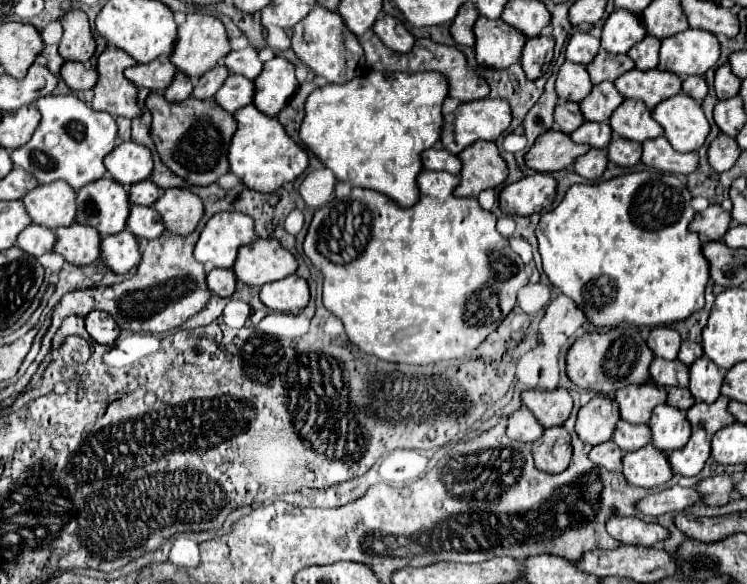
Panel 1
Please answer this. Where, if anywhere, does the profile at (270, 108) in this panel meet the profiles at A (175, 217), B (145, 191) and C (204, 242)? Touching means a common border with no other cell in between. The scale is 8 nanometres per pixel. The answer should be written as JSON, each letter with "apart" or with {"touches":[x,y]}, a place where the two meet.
{"A":"apart","B":"apart","C":"apart"}

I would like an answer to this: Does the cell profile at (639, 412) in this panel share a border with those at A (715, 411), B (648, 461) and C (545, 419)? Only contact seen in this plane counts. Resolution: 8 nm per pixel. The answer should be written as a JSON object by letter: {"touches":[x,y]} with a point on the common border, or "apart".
{"A":"apart","B":"apart","C":"apart"}

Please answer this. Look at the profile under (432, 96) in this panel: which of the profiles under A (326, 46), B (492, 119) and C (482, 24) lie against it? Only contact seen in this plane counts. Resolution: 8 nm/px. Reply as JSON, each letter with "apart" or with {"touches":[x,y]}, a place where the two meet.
{"A":{"touches":[341,83]},"B":{"touches":[442,129]},"C":"apart"}

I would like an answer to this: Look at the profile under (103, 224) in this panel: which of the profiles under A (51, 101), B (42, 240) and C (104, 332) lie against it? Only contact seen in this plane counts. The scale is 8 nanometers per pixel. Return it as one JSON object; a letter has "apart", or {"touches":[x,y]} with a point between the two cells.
{"A":{"touches":[91,182]},"B":"apart","C":"apart"}

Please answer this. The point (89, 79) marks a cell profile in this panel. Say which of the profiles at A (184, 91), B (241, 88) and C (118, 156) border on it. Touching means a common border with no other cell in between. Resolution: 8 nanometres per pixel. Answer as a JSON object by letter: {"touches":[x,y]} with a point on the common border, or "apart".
{"A":"apart","B":"apart","C":"apart"}

